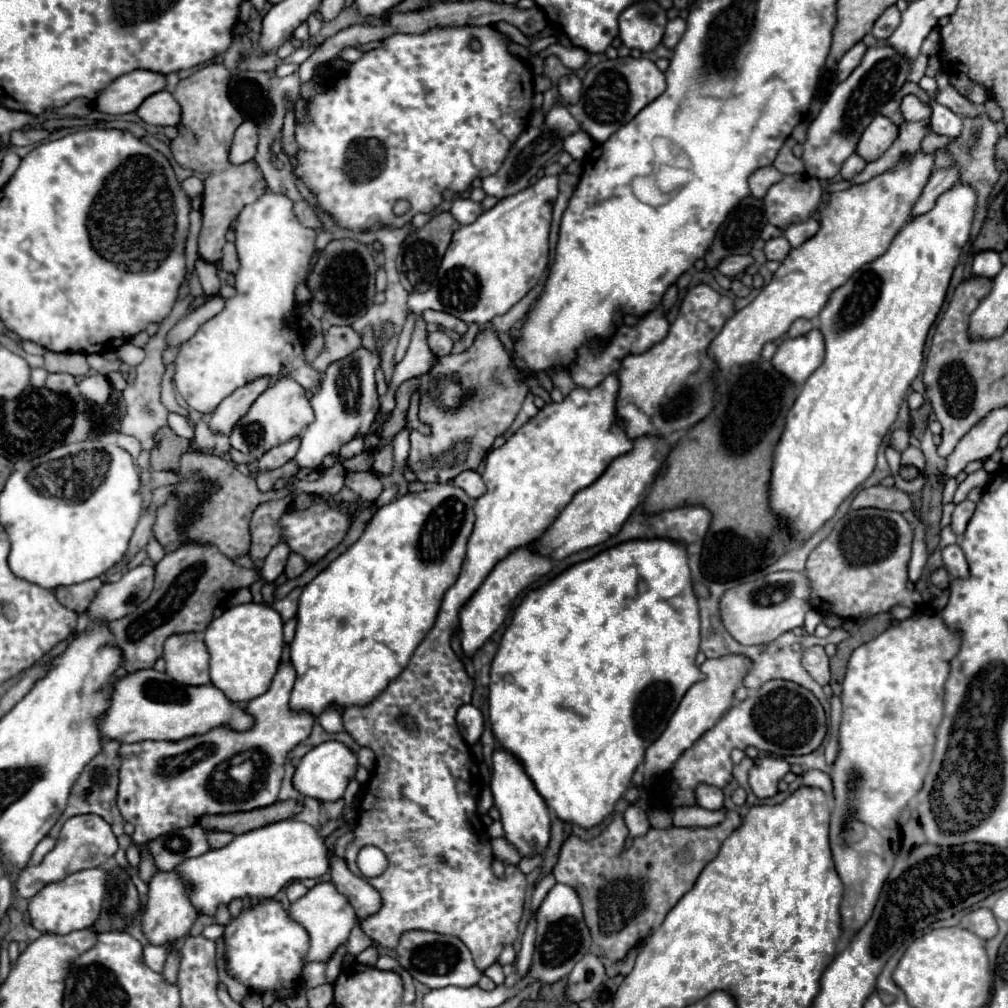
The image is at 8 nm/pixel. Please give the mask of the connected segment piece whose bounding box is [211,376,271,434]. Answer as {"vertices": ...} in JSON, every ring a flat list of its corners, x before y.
{"vertices":[[261,376,241,388,237,388,231,396,227,396,213,412,211,418,211,428,215,432,221,434,229,434,233,430,233,424,237,424,237,420,251,408,253,400,269,386,271,378,269,376]]}

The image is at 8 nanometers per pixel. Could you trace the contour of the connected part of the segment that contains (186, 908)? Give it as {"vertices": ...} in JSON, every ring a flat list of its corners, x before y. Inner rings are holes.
{"vertices":[[157,872,149,884,149,900,141,914,141,930,151,944,171,944,189,934,193,922,197,920,197,912,189,904,185,896,185,886,181,884,181,876,175,872]]}

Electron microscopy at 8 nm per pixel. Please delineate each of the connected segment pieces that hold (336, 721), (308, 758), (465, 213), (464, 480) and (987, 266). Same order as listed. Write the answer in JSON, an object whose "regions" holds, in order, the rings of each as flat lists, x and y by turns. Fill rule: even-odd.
{"regions":[[[329,708,329,710,325,710,317,720,319,720,319,724,321,724,327,732,341,732,341,730,343,730,341,710,339,710,339,708]],[[323,742,315,748,311,748,299,762,293,774,293,786,303,796,315,798,319,802,335,802,343,796,349,780,357,772,357,758,355,754,341,742]],[[457,198,457,200,453,202,451,214,453,214,453,218,455,218,459,224,471,224,471,222,477,220,477,216,481,214,481,204,479,204,479,202,473,202,473,200,469,200,469,198]],[[461,472,459,476,453,478,453,484,459,486,461,490,465,490,467,496,473,500,485,494,485,484,477,472]],[[987,250,987,252,979,252,973,260,973,266,971,266,971,276,979,278,979,276,985,276,985,278,993,278,999,274,999,270,1003,268,1001,260,999,260,999,254,993,252,993,250]]]}

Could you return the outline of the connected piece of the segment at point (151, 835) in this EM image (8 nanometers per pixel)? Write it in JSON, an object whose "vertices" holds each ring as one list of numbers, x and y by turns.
{"vertices":[[281,664,277,676,273,678,271,688,247,702,245,712,253,716,253,726,245,732,231,730,227,726,219,726,201,736,189,736,179,742,137,742,123,744,119,750,121,768,119,768,119,796,117,806,121,816,135,826,133,840,145,844,163,836,177,828,195,826,197,820,205,814,233,814,233,812,249,812,255,808,265,808,277,800,287,754,303,742,313,726,313,716,307,712,291,712,289,696,293,688,295,672,291,664]]}

